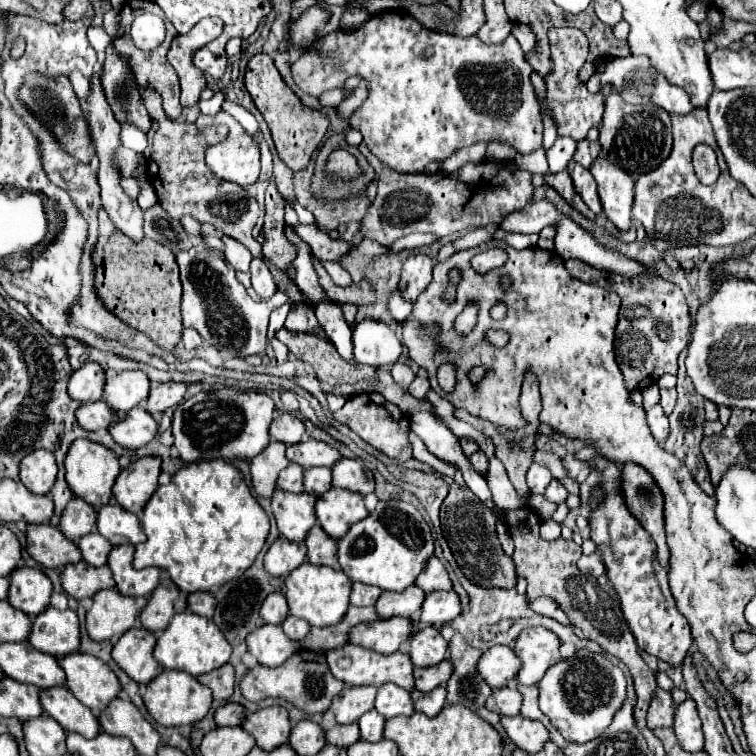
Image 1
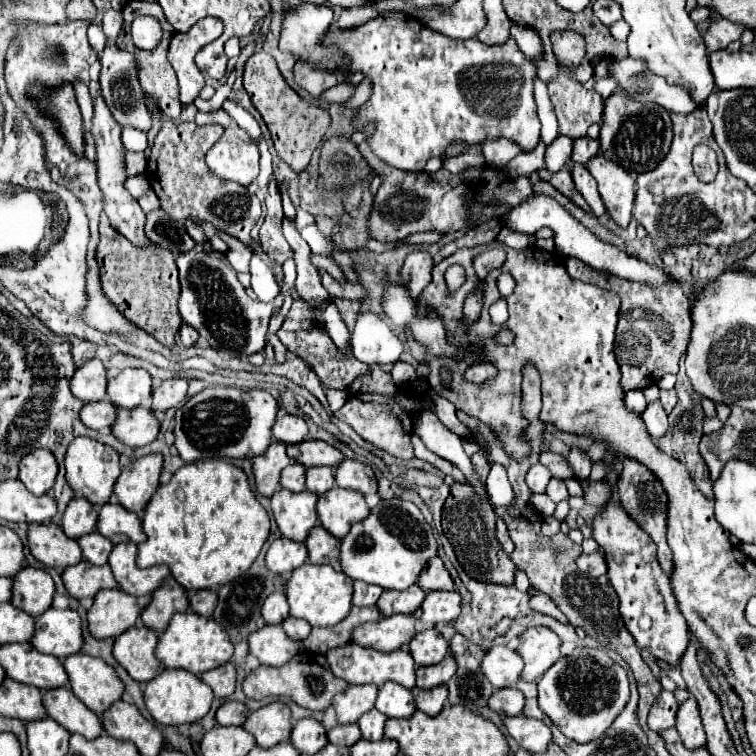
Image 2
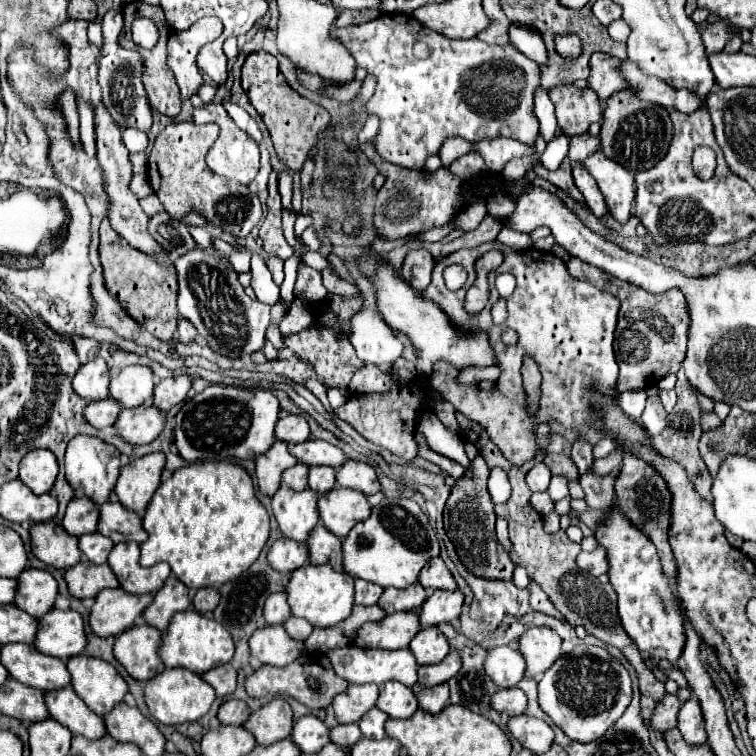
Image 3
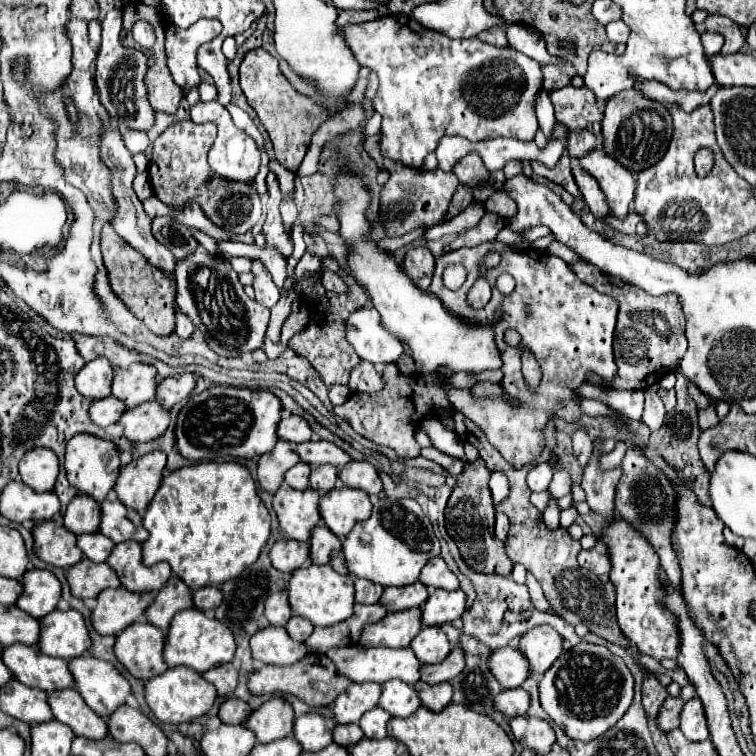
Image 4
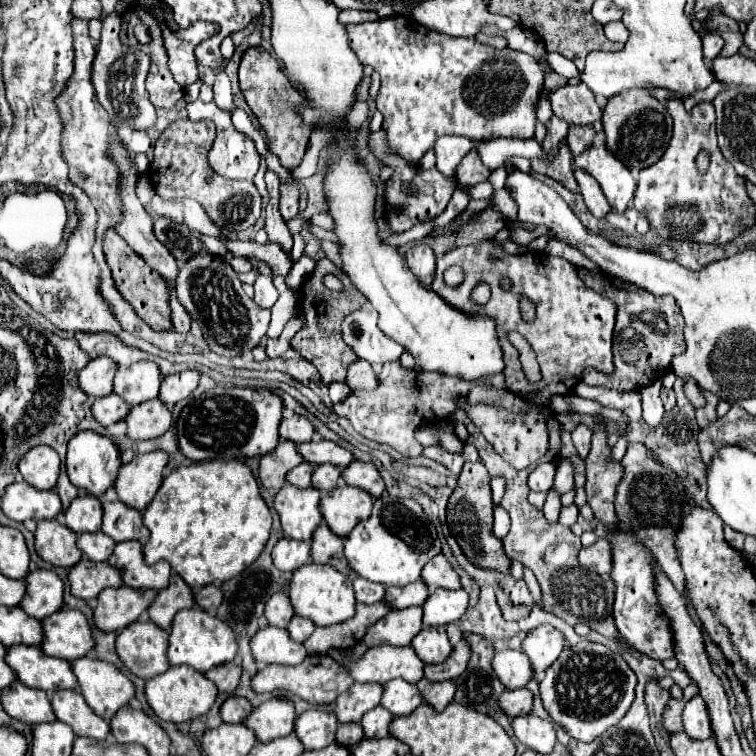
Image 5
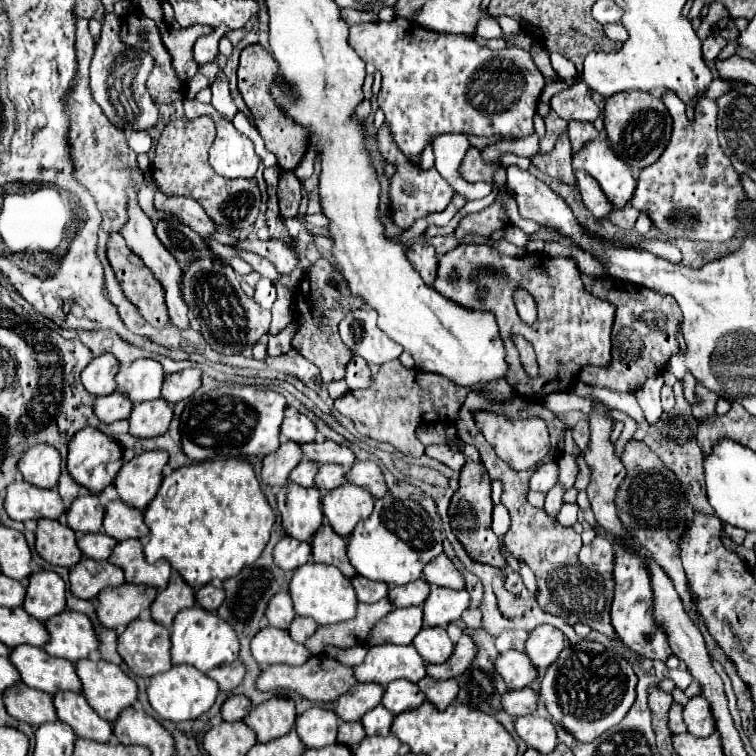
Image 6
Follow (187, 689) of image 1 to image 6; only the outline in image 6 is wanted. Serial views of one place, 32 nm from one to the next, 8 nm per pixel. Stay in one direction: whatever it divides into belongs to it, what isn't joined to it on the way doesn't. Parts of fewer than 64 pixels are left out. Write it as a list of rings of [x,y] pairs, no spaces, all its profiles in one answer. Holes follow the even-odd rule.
[[[188,664],[172,666],[168,672],[156,674],[148,686],[148,700],[156,710],[156,714],[172,722],[196,720],[198,716],[206,714],[212,708],[212,704],[216,702],[216,696],[218,696],[218,684],[212,678],[208,678],[204,672],[198,672]]]

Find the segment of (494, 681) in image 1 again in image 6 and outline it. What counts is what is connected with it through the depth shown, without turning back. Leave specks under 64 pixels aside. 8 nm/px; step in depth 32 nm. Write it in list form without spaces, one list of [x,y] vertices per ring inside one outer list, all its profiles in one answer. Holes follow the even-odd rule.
[[[508,650],[496,658],[496,670],[504,676],[508,688],[526,688],[538,680],[538,670],[530,664],[530,658],[524,652]]]

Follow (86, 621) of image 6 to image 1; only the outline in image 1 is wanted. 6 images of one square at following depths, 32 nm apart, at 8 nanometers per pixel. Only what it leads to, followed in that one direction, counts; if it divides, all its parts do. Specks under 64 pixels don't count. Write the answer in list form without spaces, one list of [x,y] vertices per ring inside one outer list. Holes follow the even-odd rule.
[[[48,606],[42,614],[34,616],[28,642],[58,660],[80,650],[80,620],[74,610],[56,610]]]

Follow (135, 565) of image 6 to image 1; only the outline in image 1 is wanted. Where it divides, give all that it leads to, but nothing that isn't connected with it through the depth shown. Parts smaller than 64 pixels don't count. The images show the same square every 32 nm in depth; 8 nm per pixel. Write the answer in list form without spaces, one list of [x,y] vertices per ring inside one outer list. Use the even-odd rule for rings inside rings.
[[[132,544],[114,546],[112,552],[108,554],[108,566],[114,574],[116,588],[122,594],[126,594],[126,596],[148,596],[160,584],[160,578],[162,578],[162,574],[166,574],[166,570],[160,570],[160,568],[136,570],[132,566],[134,550],[136,548]]]

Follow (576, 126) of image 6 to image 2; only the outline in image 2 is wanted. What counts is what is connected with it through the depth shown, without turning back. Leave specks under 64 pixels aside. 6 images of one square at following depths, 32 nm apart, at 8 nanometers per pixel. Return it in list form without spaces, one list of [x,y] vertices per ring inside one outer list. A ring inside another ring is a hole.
[[[582,136],[582,138],[576,138],[574,144],[572,144],[572,162],[580,162],[580,164],[586,164],[592,156],[596,156],[600,150],[600,144],[598,140],[592,140],[588,136]]]

